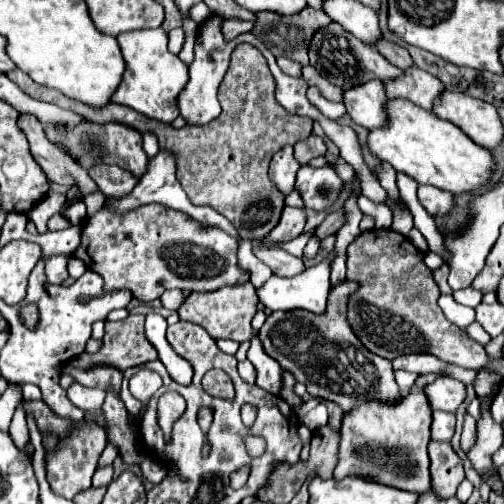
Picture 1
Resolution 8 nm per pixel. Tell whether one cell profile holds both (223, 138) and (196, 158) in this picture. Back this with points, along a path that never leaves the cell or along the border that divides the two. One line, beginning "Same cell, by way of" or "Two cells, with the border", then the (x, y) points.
Same cell, by way of (209, 151)

